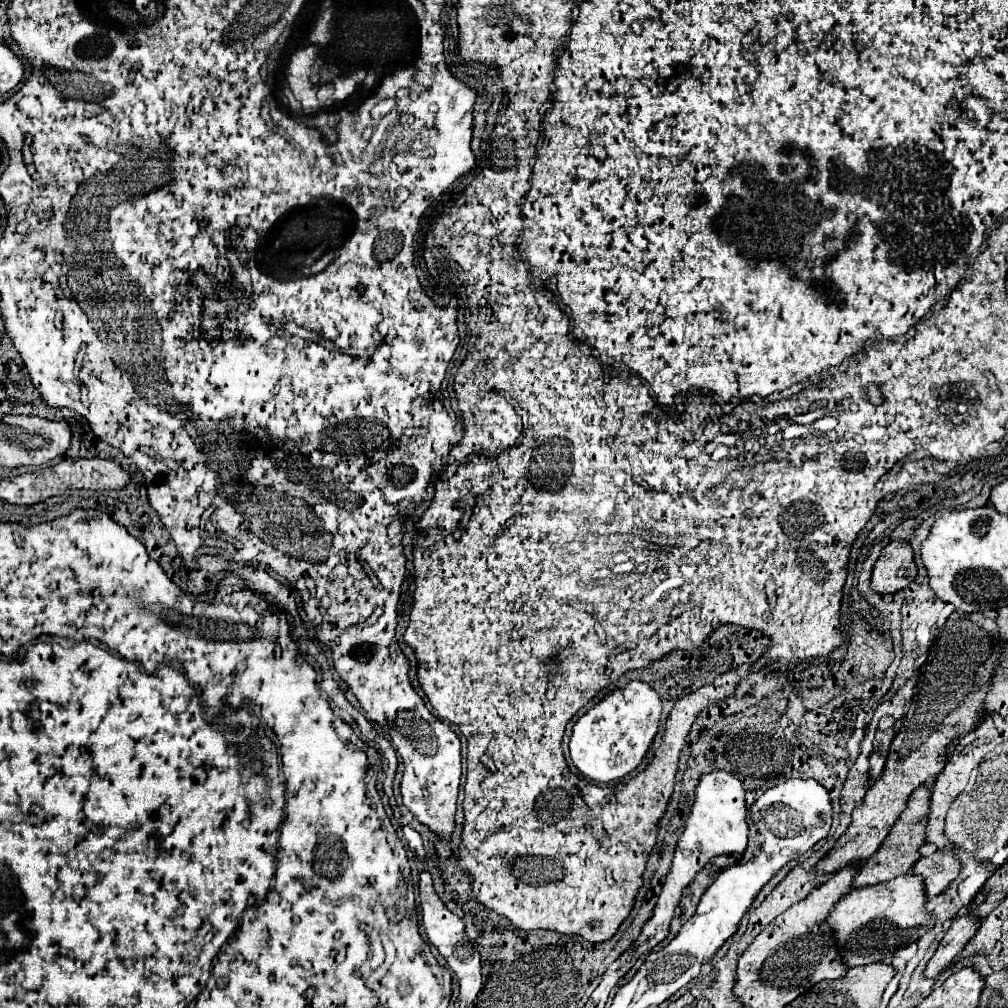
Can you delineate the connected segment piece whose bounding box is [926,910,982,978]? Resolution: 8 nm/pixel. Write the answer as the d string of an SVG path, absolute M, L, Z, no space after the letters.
M966 910L960 912L958 916L954 916L952 926L944 934L936 954L932 956L932 960L926 966L926 976L930 978L930 976L936 976L940 970L944 970L946 964L950 964L966 948L966 944L974 938L980 924L982 924L982 918L978 918L978 914L970 914Z

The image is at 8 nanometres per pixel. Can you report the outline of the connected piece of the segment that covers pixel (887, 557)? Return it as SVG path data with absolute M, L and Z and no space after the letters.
M894 540L884 550L874 564L872 590L880 594L898 592L916 578L914 552L906 540Z

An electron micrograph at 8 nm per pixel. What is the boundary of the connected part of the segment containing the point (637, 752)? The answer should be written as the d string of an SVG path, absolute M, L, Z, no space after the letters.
M632 680L626 688L614 690L604 700L594 704L574 726L570 738L570 758L588 780L618 782L640 766L654 736L660 728L662 700L646 682Z

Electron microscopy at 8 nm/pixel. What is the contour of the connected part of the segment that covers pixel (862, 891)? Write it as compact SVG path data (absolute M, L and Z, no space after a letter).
M902 874L890 882L854 888L848 896L842 898L842 902L834 906L828 920L834 928L838 950L844 962L854 968L890 960L896 950L916 942L936 924L934 912L926 912L926 902L928 898L924 878L918 874Z

